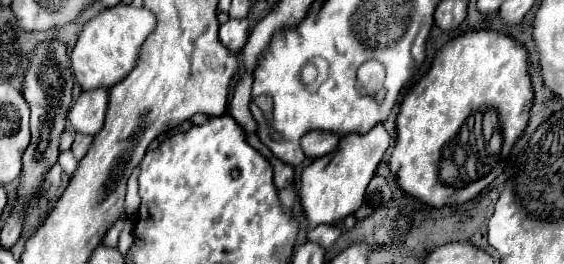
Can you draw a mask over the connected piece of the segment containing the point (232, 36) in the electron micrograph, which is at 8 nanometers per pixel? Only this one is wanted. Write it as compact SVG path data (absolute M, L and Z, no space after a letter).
M229 19L225 25L219 27L219 41L231 51L231 53L239 53L243 49L243 45L247 43L247 21L239 21L239 19Z

